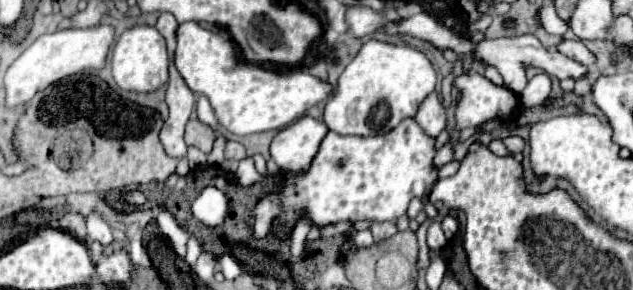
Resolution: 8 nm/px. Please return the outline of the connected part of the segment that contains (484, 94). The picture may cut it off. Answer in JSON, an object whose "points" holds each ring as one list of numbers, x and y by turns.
{"points":[[463,72,455,78,455,88,461,94,453,108,455,128,477,128,487,120,507,120,513,110,519,110,517,96,487,80,477,72]]}

